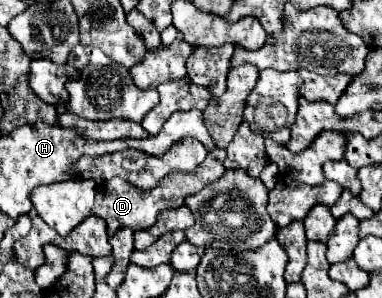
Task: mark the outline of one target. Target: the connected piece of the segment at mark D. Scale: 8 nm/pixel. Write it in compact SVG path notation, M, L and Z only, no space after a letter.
M215 149L207 155L207 159L197 167L197 171L193 173L183 173L183 171L173 171L169 175L165 175L159 185L155 189L137 189L133 187L131 183L115 177L111 179L109 183L101 185L97 189L97 197L95 197L95 207L93 207L93 215L101 217L107 221L107 235L111 237L115 231L119 231L121 227L129 227L133 231L143 231L143 229L149 229L157 215L165 209L177 209L185 203L185 197L201 191L207 183L213 183L217 181L223 173L225 173L225 167L223 167L223 159L225 159L225 149Z

